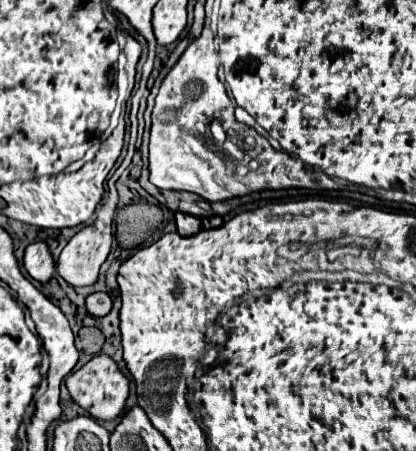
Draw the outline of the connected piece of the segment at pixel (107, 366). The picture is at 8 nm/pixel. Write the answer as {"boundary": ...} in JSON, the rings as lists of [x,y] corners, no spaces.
{"boundary":[[[103,354],[93,356],[85,366],[65,378],[65,386],[71,394],[71,400],[87,410],[97,420],[115,420],[125,410],[125,400],[129,394],[129,378],[121,374],[117,364]]]}

